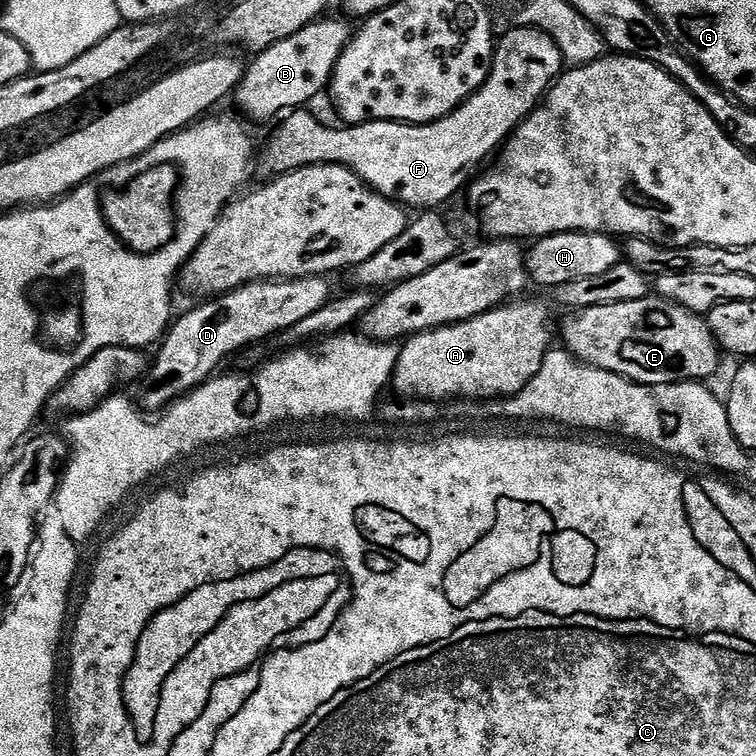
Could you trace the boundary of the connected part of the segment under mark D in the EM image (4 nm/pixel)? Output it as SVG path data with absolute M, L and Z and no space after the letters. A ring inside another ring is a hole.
M308 276L305 279L294 279L284 281L256 281L246 284L234 291L217 296L215 300L203 301L202 305L180 315L173 321L165 333L157 349L158 356L151 365L146 376L149 386L142 394L141 409L145 412L162 412L173 401L188 395L198 385L212 378L217 373L217 368L228 356L240 351L242 348L266 340L274 335L283 334L290 326L297 325L303 318L320 310L328 304L333 292L325 277Z

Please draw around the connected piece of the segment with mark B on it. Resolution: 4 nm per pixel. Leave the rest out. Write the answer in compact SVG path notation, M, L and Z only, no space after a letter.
M328 19L315 20L298 30L298 34L282 38L282 42L274 42L274 46L265 52L257 52L251 57L252 64L250 60L244 69L242 82L234 93L234 101L242 111L254 120L268 120L276 115L279 117L308 106L323 88L325 91L331 85L336 63L352 39L353 29L348 28L347 19Z

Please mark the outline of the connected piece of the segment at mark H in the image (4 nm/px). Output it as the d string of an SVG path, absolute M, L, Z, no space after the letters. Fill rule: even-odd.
M563 232L542 236L526 252L529 281L548 290L555 290L566 282L578 282L578 278L594 278L621 260L621 245L602 232Z

